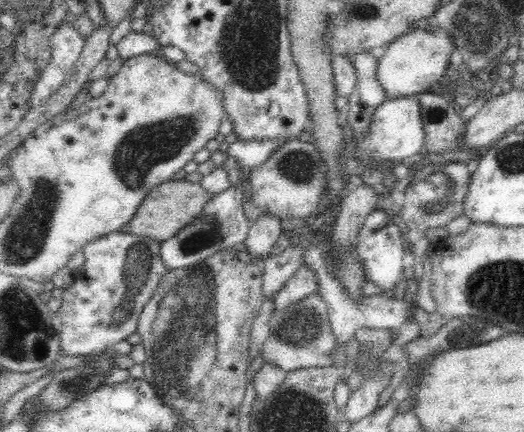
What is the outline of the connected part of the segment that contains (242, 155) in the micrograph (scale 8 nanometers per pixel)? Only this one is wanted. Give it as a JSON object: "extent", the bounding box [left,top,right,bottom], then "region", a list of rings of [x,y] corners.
{"extent":[227,140,280,175],"region":[[[236,140],[228,143],[227,154],[236,158],[237,163],[250,175],[250,171],[266,162],[280,144],[278,140]]]}

